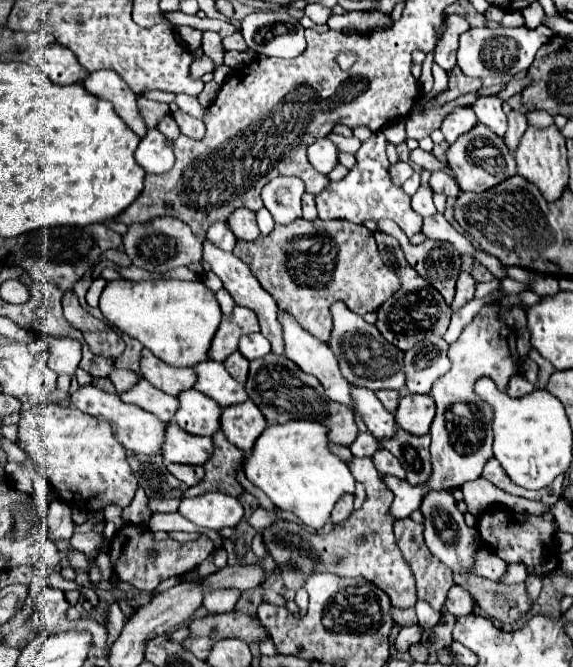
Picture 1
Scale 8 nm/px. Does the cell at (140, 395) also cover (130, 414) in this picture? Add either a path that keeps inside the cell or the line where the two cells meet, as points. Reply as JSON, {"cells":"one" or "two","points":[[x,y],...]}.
{"cells":"two","points":[[120,396],[121,401],[137,405],[137,407],[152,413],[168,424]]}

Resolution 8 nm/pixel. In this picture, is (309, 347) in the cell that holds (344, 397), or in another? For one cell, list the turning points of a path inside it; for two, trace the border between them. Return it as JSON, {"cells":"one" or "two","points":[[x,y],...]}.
{"cells":"one","points":[[326,373]]}

